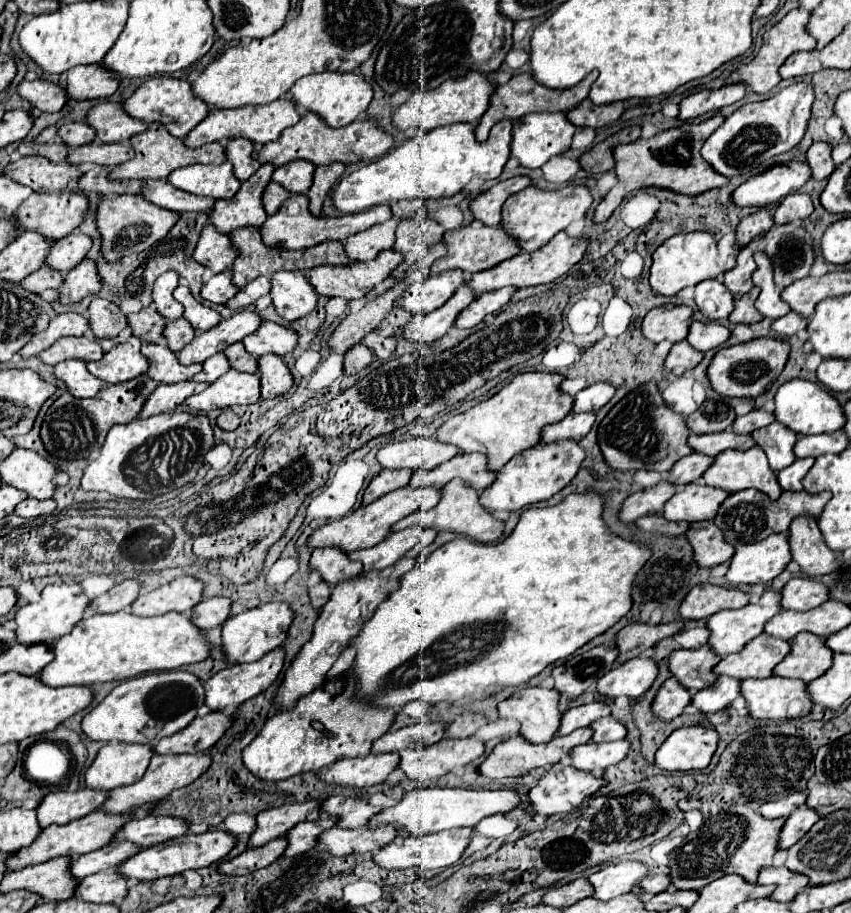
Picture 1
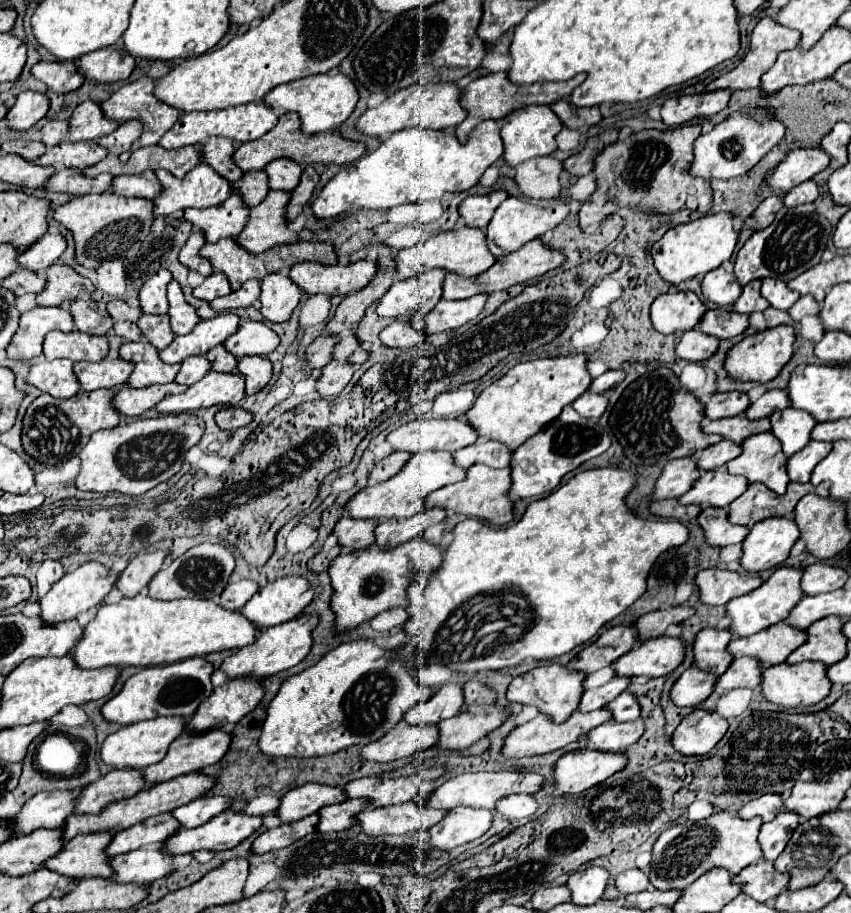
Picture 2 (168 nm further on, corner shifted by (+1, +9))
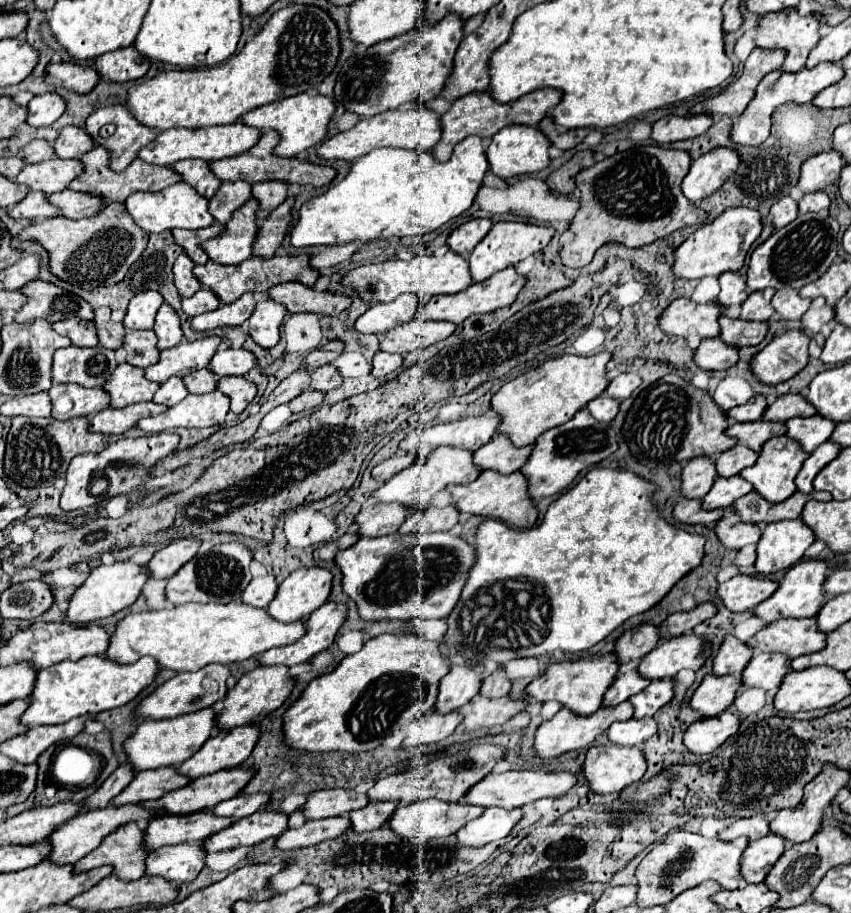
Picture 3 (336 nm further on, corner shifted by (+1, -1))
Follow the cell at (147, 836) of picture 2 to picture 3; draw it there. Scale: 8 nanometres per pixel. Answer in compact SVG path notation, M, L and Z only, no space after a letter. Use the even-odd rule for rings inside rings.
M198 811L188 815L160 815L148 823L144 845L148 851L154 851L164 845L176 843L196 843L204 841L216 831L230 827L234 819L218 819L210 811Z

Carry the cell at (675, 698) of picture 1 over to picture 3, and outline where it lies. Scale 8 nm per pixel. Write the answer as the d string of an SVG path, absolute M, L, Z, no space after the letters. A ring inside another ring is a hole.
M706 675L702 685L696 689L690 703L696 711L704 713L706 717L720 715L722 711L726 711L734 703L736 691L740 687L742 687L740 677L734 677L734 675L726 675L726 677Z

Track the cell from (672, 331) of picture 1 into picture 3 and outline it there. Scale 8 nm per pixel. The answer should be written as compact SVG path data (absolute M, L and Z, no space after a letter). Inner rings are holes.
M676 299L660 317L660 327L664 333L668 335L676 335L676 337L688 337L690 333L698 333L700 337L718 337L720 335L720 325L718 325L718 317L720 317L720 305L718 303L696 303L692 299Z

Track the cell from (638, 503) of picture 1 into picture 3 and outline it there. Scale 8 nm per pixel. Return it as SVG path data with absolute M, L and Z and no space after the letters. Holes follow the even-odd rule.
M694 457L682 471L682 497L700 499L710 491L718 477L712 457Z

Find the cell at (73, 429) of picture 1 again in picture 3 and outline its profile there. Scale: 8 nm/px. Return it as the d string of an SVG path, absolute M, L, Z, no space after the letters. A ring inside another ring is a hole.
M14 417L12 427L6 437L6 453L4 453L4 473L8 479L22 481L24 487L48 487L54 479L64 477L70 461L82 453L98 453L104 449L102 435L88 431L88 419L76 417L70 421L50 421L46 417Z

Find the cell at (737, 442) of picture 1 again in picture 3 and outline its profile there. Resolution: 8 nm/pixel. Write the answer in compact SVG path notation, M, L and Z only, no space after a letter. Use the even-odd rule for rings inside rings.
M750 421L750 423L734 423L728 427L726 435L736 437L740 443L744 443L746 447L760 451L762 445L776 437L776 435L786 435L786 423L782 421Z

